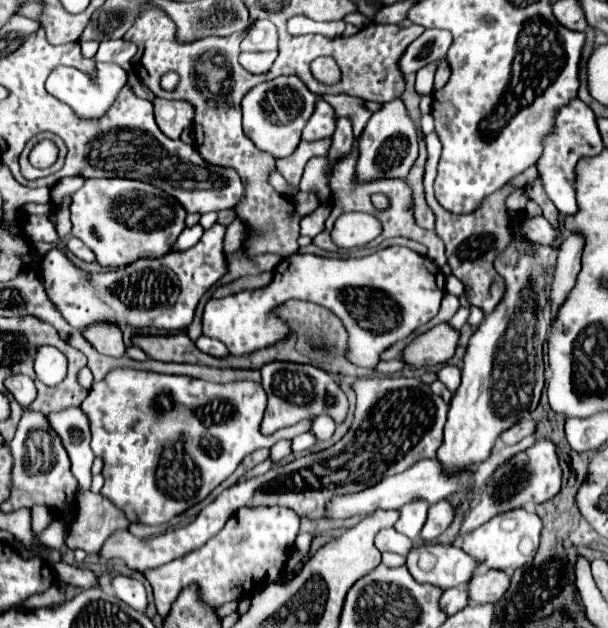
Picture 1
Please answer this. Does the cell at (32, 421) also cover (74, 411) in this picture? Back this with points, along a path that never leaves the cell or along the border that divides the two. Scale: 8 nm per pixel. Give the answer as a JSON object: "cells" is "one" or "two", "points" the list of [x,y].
{"cells":"two","points":[[46,415],[49,426],[57,433],[58,439],[61,439],[61,444],[69,455],[71,472],[82,489]]}

